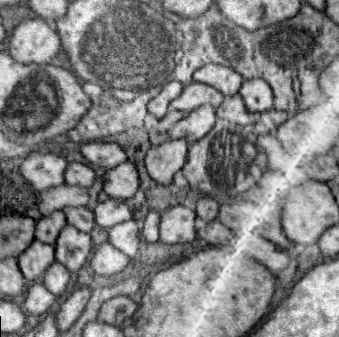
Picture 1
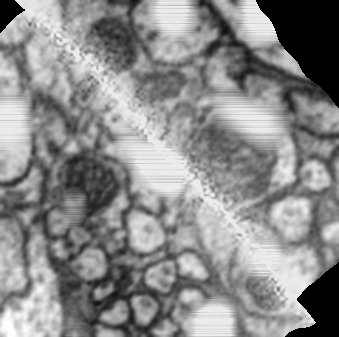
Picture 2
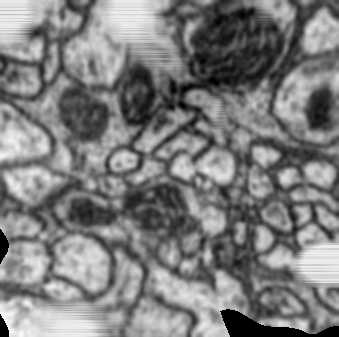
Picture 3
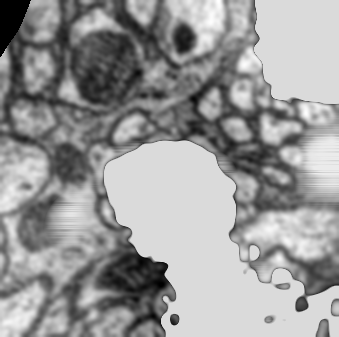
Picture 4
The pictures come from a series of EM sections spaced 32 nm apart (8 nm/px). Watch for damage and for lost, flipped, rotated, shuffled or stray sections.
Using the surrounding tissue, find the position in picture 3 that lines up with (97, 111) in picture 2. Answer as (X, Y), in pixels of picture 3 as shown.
(104, 170)

